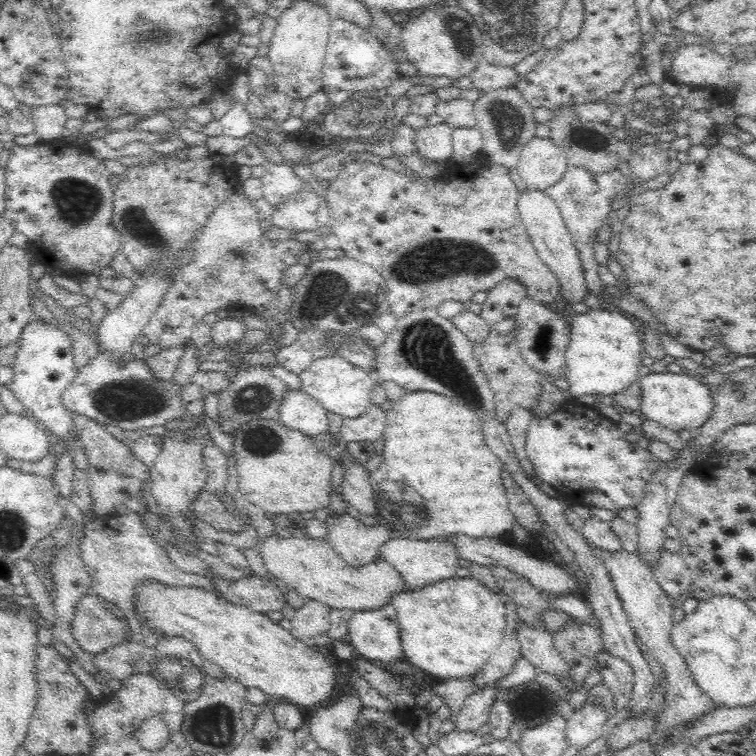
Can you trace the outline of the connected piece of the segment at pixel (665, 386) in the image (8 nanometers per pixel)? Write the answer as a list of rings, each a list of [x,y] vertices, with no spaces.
[[[669,371],[649,373],[640,376],[636,382],[641,391],[639,412],[636,414],[638,418],[654,421],[677,433],[700,429],[708,416],[711,416],[712,408],[715,408],[711,387],[700,384],[690,375],[673,374]]]

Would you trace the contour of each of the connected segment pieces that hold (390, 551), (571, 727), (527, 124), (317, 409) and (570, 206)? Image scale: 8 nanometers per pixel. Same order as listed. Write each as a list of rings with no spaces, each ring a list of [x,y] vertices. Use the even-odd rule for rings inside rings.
[[[393,537],[389,542],[380,546],[376,558],[388,563],[390,567],[394,567],[396,574],[402,577],[406,591],[415,591],[429,584],[434,584],[434,582],[455,576],[460,560],[454,547],[442,539],[424,541],[405,539],[404,537]]]
[[[585,703],[567,720],[564,730],[566,746],[573,746],[577,751],[585,749],[594,740],[606,735],[606,720],[606,711],[600,705]]]
[[[516,86],[502,87],[483,92],[473,103],[476,128],[482,135],[481,156],[492,164],[509,169],[517,166],[522,149],[529,140],[536,137],[540,122],[534,117],[534,107],[530,106]]]
[[[301,389],[286,392],[277,419],[309,438],[322,437],[330,432],[327,411]]]
[[[569,164],[563,177],[556,184],[545,190],[558,206],[562,220],[572,237],[572,243],[574,243],[574,247],[578,251],[584,280],[589,290],[593,290],[595,294],[604,292],[602,280],[600,280],[596,271],[599,263],[594,259],[594,242],[597,241],[596,232],[603,226],[603,220],[606,215],[613,214],[612,205],[614,198],[618,198],[627,189],[626,178],[619,169],[596,175],[590,174],[584,168]]]

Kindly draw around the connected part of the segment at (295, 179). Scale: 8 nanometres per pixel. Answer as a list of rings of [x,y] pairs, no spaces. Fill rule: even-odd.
[[[288,163],[267,164],[262,175],[261,183],[263,199],[274,208],[286,202],[290,195],[303,189],[306,182],[299,177],[293,167]]]

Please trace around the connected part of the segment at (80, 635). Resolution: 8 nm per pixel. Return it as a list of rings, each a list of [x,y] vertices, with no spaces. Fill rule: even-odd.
[[[83,596],[70,626],[80,648],[98,654],[128,639],[128,621],[122,611],[102,597]]]

